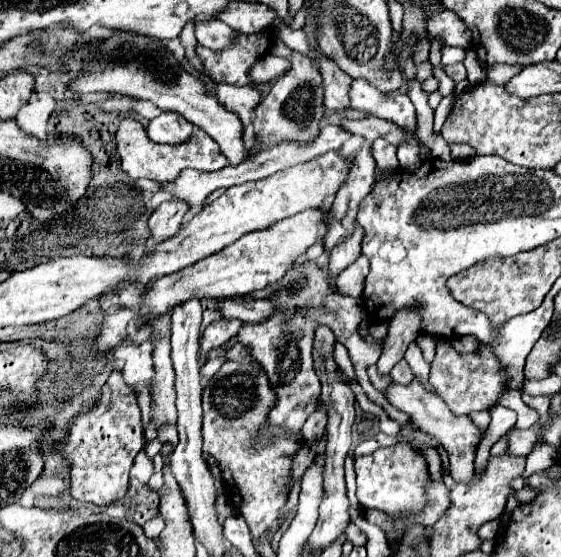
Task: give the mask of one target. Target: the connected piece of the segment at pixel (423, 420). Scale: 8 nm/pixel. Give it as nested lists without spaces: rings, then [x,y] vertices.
[[[415,379],[411,381],[411,385],[403,387],[399,383],[393,383],[387,389],[387,401],[391,405],[395,405],[397,409],[405,411],[407,415],[413,417],[413,421],[421,427],[421,431],[429,433],[431,437],[435,437],[443,449],[449,453],[449,467],[451,467],[451,477],[455,481],[465,481],[471,479],[473,475],[473,459],[477,453],[477,447],[481,443],[481,439],[485,437],[485,431],[481,427],[477,427],[468,416],[455,416],[447,405],[435,405],[435,395],[427,393],[423,389],[423,385]]]

